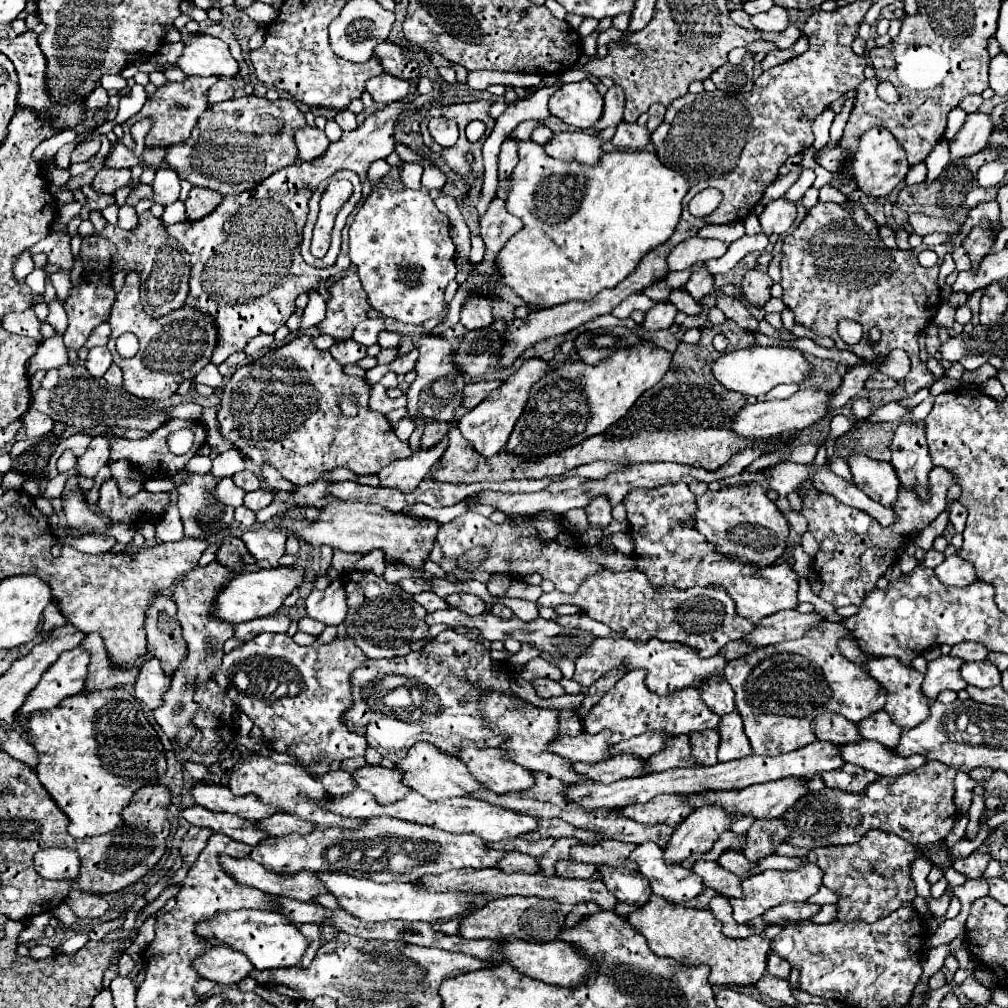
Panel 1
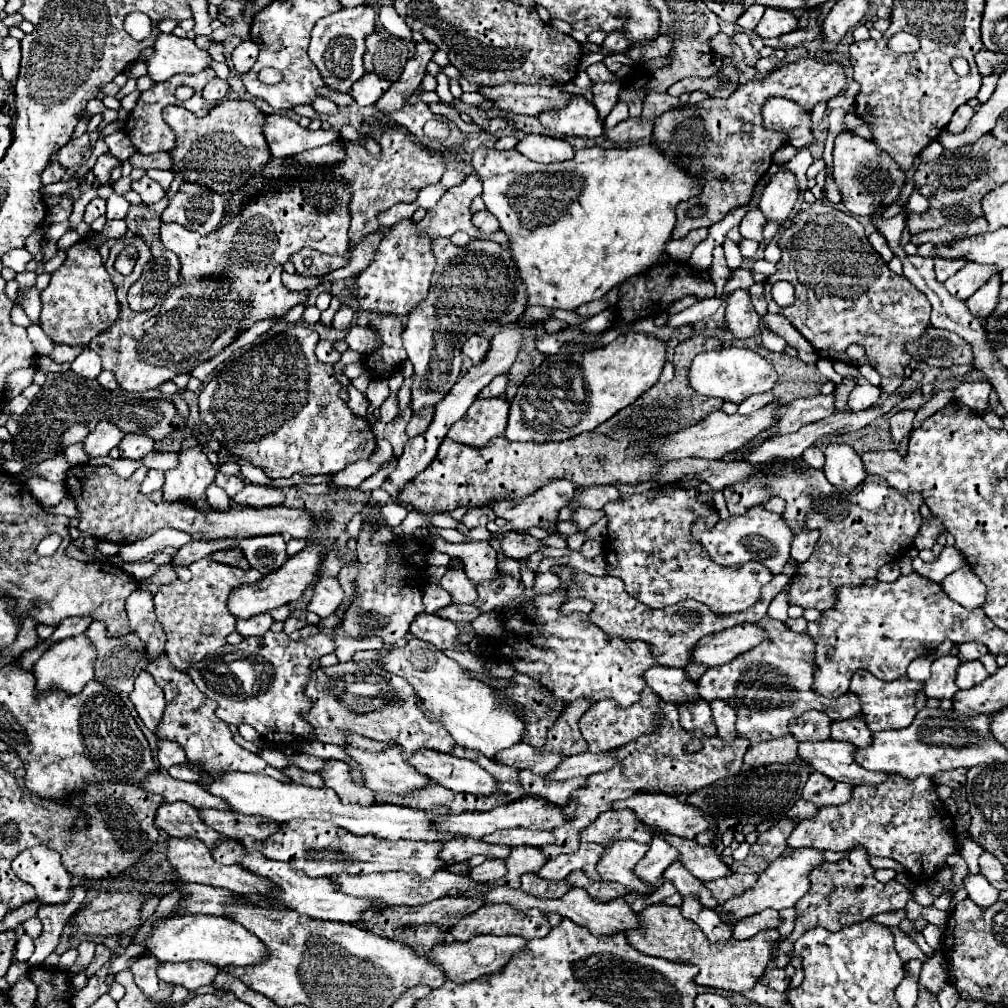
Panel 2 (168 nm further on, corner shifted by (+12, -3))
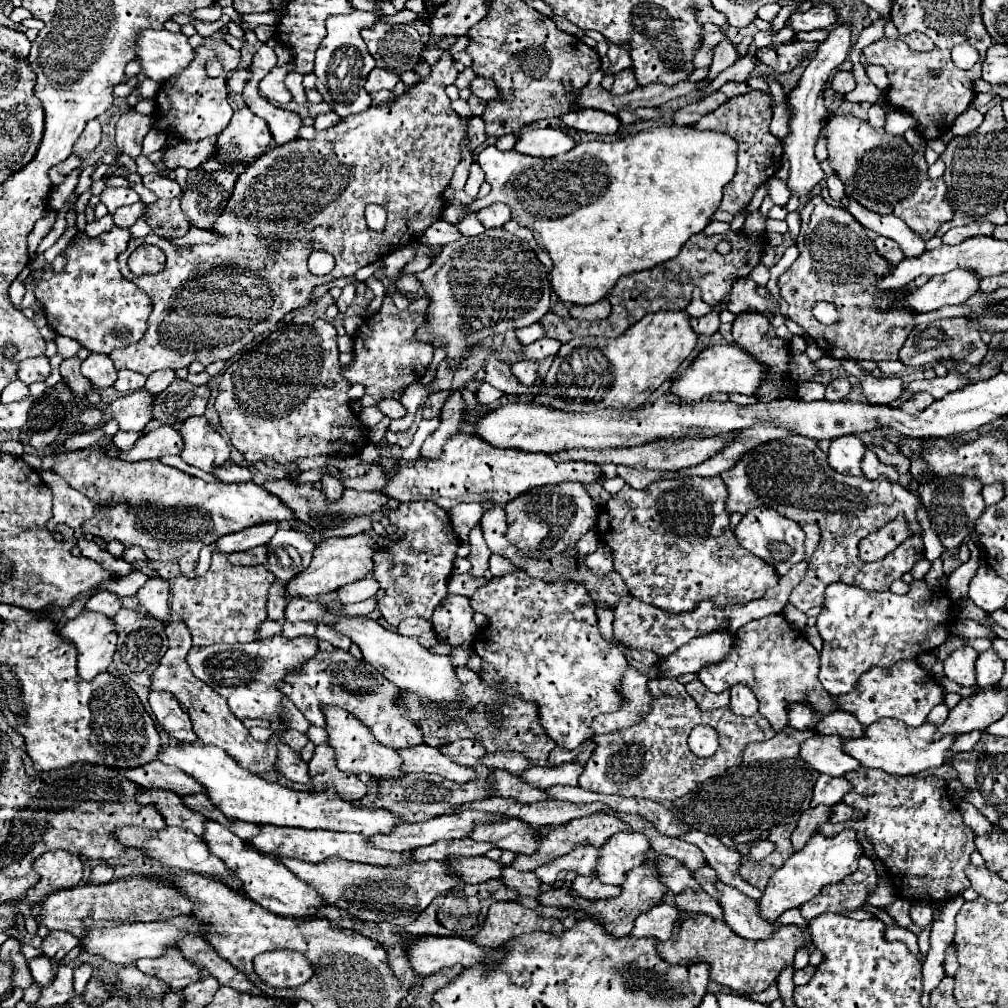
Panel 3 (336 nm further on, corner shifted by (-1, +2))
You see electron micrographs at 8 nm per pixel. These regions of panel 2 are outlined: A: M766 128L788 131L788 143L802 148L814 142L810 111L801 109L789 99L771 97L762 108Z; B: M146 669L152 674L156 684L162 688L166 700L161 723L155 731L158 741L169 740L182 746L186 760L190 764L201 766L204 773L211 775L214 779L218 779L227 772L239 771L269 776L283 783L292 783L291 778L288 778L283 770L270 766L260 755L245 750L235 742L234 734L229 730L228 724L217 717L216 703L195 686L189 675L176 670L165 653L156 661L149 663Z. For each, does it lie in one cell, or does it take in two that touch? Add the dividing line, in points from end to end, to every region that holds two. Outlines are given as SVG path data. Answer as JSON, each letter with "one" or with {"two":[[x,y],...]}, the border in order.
{"A":"one","B":"one"}

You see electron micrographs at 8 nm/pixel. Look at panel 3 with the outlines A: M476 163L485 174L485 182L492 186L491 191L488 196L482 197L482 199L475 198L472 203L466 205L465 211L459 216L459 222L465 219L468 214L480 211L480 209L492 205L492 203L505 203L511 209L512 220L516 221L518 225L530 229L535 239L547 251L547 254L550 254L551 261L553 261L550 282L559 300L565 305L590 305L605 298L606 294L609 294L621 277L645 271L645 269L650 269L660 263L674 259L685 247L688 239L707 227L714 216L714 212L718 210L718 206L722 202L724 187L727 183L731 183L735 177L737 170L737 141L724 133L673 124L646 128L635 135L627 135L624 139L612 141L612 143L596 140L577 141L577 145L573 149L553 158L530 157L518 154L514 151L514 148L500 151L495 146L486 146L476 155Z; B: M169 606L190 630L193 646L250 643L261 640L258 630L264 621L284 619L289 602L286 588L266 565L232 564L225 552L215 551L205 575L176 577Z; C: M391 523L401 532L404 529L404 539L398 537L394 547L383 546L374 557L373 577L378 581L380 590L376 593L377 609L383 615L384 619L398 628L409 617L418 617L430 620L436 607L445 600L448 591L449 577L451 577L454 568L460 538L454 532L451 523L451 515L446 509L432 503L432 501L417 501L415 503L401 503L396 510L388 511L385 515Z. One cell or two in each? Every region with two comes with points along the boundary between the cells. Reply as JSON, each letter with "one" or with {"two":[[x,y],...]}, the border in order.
{"A":"one","B":{"two":[[276,579],[269,586],[266,595],[266,615],[269,618]]},"C":"one"}

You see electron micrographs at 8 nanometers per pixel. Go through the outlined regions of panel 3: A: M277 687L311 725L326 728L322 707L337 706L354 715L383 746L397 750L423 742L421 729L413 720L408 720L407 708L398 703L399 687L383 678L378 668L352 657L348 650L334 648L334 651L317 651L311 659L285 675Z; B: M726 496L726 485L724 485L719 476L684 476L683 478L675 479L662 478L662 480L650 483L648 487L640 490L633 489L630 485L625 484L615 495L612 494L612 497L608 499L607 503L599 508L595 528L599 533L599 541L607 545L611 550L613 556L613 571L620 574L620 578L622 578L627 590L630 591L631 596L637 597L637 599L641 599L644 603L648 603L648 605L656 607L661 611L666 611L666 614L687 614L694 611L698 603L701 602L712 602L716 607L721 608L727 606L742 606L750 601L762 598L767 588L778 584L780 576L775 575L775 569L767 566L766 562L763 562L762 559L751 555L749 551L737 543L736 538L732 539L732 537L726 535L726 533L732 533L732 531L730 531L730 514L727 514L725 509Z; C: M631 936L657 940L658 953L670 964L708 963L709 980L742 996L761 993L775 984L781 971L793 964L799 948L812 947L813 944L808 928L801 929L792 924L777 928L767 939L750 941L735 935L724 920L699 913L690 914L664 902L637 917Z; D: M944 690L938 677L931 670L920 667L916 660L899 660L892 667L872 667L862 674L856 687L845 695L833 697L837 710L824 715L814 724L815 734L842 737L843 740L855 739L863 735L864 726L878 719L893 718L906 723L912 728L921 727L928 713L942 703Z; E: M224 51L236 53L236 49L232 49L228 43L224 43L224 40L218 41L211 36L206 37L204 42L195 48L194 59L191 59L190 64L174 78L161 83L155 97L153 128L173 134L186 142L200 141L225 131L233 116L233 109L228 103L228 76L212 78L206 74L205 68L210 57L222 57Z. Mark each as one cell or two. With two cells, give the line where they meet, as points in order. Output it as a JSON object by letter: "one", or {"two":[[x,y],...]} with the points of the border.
{"A":"one","B":"one","C":{"two":[[679,910],[680,917],[674,924],[672,934],[664,941],[657,940]]},"D":{"two":[[836,710],[844,710],[850,713],[863,726]]},"E":"one"}

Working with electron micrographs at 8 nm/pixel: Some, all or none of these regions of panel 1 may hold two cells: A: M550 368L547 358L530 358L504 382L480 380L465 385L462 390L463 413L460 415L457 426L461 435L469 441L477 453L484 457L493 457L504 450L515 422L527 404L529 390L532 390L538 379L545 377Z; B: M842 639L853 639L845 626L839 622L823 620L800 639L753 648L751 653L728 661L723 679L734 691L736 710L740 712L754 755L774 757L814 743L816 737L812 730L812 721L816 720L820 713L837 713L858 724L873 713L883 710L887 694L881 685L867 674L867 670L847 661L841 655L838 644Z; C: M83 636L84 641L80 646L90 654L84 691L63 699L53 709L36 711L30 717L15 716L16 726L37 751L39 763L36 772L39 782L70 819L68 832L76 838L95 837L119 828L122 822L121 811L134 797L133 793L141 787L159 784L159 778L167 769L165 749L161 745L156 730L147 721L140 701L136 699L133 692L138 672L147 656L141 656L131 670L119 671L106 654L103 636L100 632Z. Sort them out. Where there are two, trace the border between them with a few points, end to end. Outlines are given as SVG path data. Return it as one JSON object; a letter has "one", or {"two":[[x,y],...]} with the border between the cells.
{"A":{"two":[[502,382],[474,407],[463,411]]},"B":"one","C":{"two":[[132,689],[122,685],[95,691],[84,691]]}}

